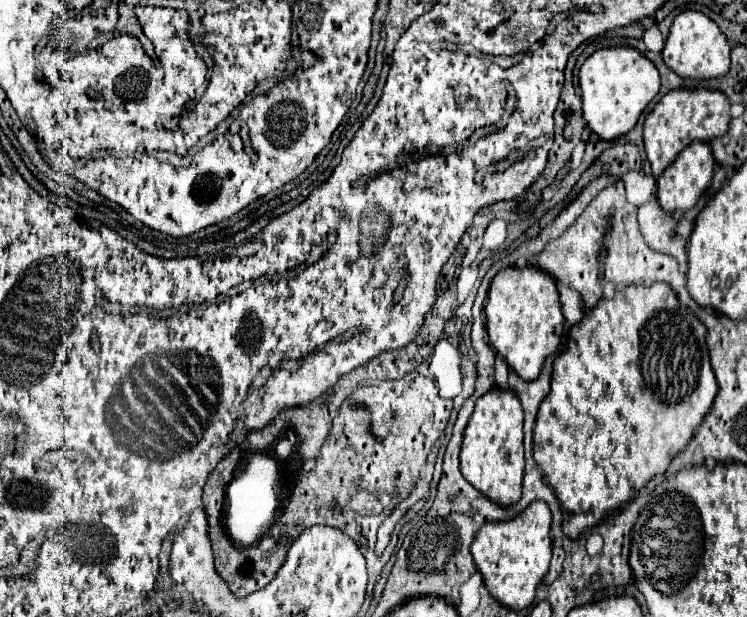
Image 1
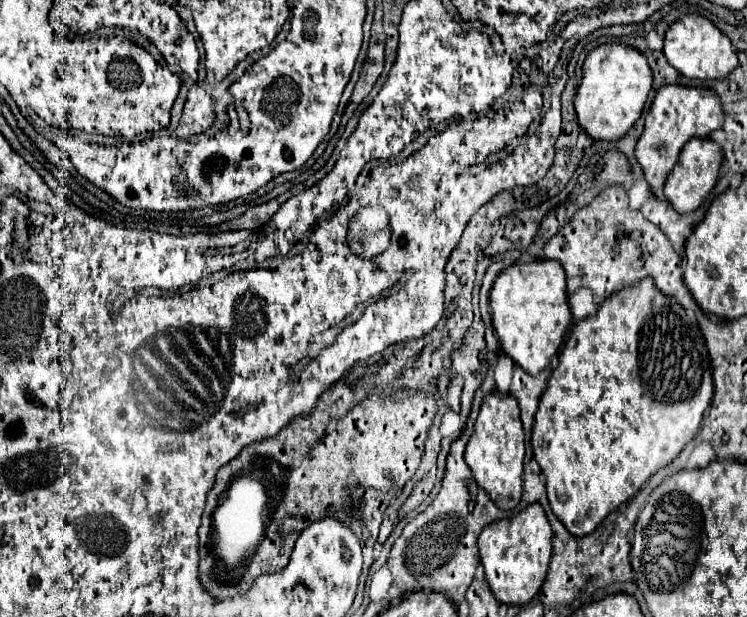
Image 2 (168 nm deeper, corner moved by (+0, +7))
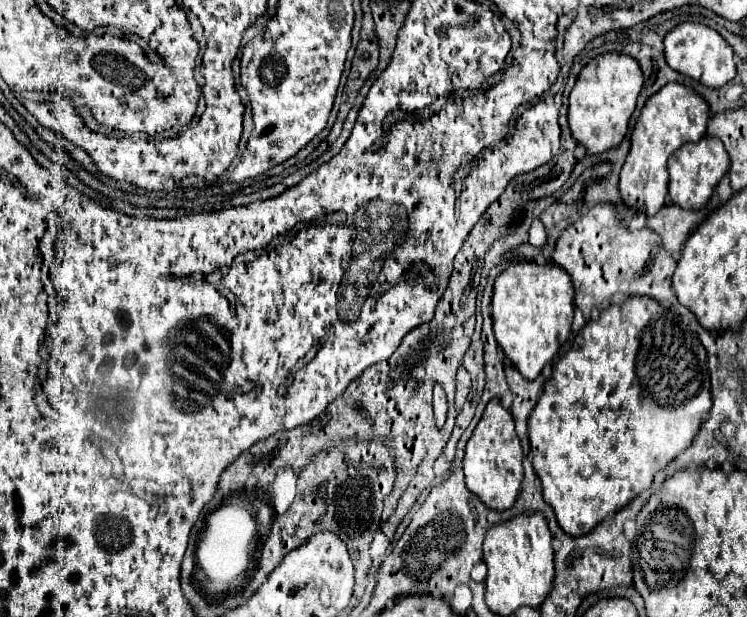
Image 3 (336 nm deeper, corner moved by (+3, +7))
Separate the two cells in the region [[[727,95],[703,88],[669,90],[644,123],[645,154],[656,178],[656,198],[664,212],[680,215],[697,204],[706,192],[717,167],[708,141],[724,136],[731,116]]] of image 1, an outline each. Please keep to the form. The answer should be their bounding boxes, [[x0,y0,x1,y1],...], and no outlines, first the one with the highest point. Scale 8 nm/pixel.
[[643,88,731,178],[656,141,717,215]]

